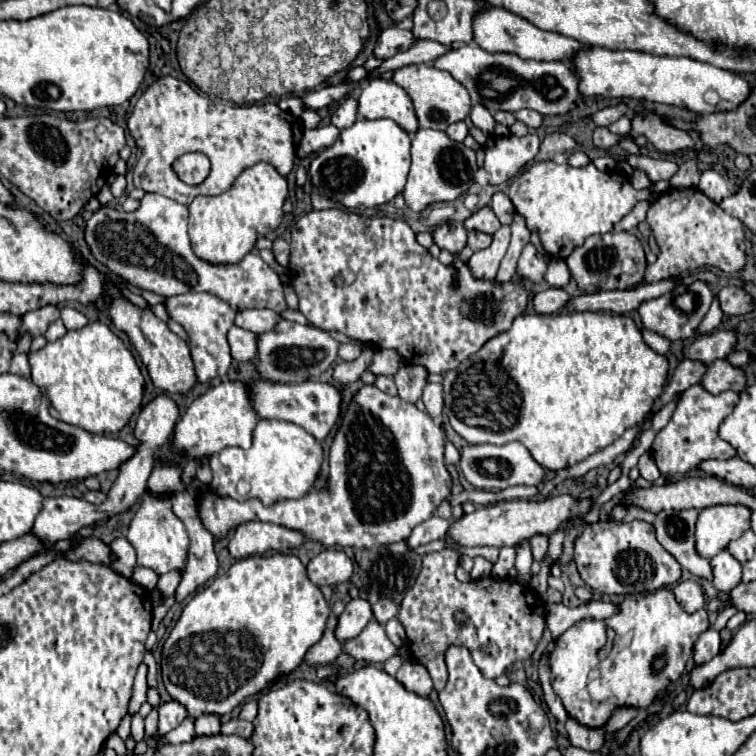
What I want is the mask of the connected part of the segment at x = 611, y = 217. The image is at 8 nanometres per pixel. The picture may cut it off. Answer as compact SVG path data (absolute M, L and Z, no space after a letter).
M540 161L536 165L532 165L524 175L518 175L512 185L508 187L508 197L516 209L516 213L520 213L526 221L526 227L530 231L538 231L542 247L556 259L564 259L568 257L568 253L572 253L574 247L582 245L586 237L596 235L596 233L608 233L612 231L612 227L624 217L628 215L634 205L642 199L656 199L656 195L652 195L648 189L636 191L628 177L624 177L622 173L616 171L598 171L592 163L586 167L570 167L568 163L554 163L554 161Z

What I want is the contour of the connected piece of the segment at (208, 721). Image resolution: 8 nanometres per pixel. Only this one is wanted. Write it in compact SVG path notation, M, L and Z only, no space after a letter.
M200 715L194 719L194 729L198 735L218 735L220 721L216 719L216 715Z

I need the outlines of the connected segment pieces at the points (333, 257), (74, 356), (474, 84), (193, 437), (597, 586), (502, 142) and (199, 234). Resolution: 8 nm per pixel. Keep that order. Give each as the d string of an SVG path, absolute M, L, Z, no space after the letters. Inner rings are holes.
M324 209L324 211L310 211L304 217L300 217L294 225L292 225L292 243L290 243L290 277L292 277L292 287L298 295L298 305L300 305L300 313L316 327L324 329L324 331L340 331L348 337L354 337L362 343L372 343L376 349L396 349L406 361L412 361L414 365L424 365L430 373L446 373L448 369L456 369L456 365L460 365L464 359L468 359L472 353L476 353L488 339L496 337L496 333L504 333L510 329L514 317L524 313L524 307L528 303L528 291L524 289L520 279L512 279L504 285L496 283L496 281L476 281L468 269L468 265L464 265L460 271L456 271L452 265L442 265L436 257L432 257L428 253L426 247L422 247L416 241L416 233L410 229L408 223L400 221L400 219L390 219L390 217L362 217L358 213L350 213L350 211L342 211L342 209ZM458 279L458 287L452 285L452 281Z
M100 321L88 323L86 327L76 331L68 331L64 337L46 343L36 353L28 353L28 359L32 367L32 381L50 402L50 414L64 423L76 425L90 433L116 433L130 421L132 413L141 408L144 377L136 365L136 359L124 345L124 341Z
M474 43L452 47L448 53L436 57L432 67L448 71L468 89L472 103L484 105L490 113L516 113L526 107L542 115L562 115L574 107L574 101L580 95L576 77L572 77L572 69L564 61L526 61L510 53L486 53Z
M222 381L218 387L210 387L204 395L200 395L182 415L182 419L178 419L178 425L174 429L174 449L176 451L188 451L192 457L202 457L202 455L214 455L224 447L242 447L248 449L252 443L252 431L258 423L258 415L252 407L252 399L248 393L248 385L244 381Z
M598 521L582 531L574 543L574 561L580 577L592 591L606 595L640 595L680 581L678 561L658 543L654 527L646 521Z
M534 133L524 137L490 135L484 143L484 169L490 173L490 183L500 185L512 179L528 161L536 157L538 147L540 139Z
M268 163L246 169L234 185L216 197L196 197L190 203L190 245L196 257L212 265L234 265L256 245L258 235L268 235L282 221L282 205L288 197L288 183Z

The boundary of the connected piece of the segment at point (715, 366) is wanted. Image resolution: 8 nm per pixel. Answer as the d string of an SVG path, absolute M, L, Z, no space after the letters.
M718 359L712 365L708 365L708 373L702 377L700 383L712 395L718 395L728 389L740 393L746 387L746 375L740 367L730 365L726 359Z

